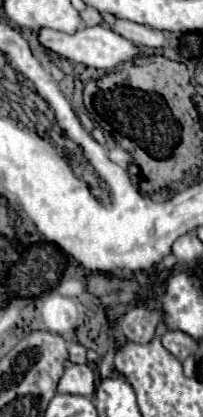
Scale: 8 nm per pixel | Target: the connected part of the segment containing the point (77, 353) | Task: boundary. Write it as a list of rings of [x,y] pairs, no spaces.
[[[73,343],[71,347],[69,347],[69,361],[71,363],[85,363],[87,359],[85,359],[85,353],[87,353],[87,349],[81,345],[81,343]]]

